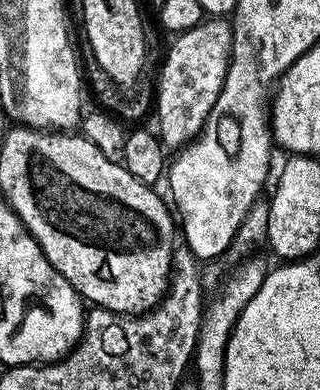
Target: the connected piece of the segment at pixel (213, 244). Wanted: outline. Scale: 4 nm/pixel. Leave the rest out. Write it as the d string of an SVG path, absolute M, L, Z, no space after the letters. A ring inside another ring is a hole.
M245 51L241 55L231 55L229 68L225 74L225 84L205 122L205 128L196 139L186 143L176 152L177 160L170 162L167 169L167 183L171 191L172 204L177 212L183 239L198 260L213 259L230 250L237 227L244 221L249 209L260 198L261 190L269 179L269 162L275 152L275 140L271 130L271 96L275 84L293 63L292 56L279 53L257 55Z

